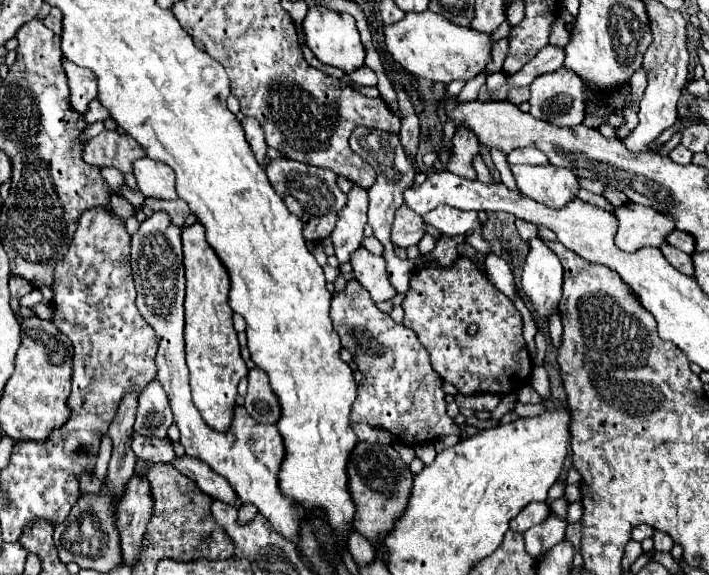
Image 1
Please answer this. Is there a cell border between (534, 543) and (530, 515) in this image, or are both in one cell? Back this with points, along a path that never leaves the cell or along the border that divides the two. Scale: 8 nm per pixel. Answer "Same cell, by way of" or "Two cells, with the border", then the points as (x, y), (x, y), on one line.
Two cells, with the border (523, 533), (527, 532), (529, 528), (532, 528), (533, 526), (536, 526), (537, 524), (541, 524), (541, 522), (544, 522), (550, 516), (551, 512)

